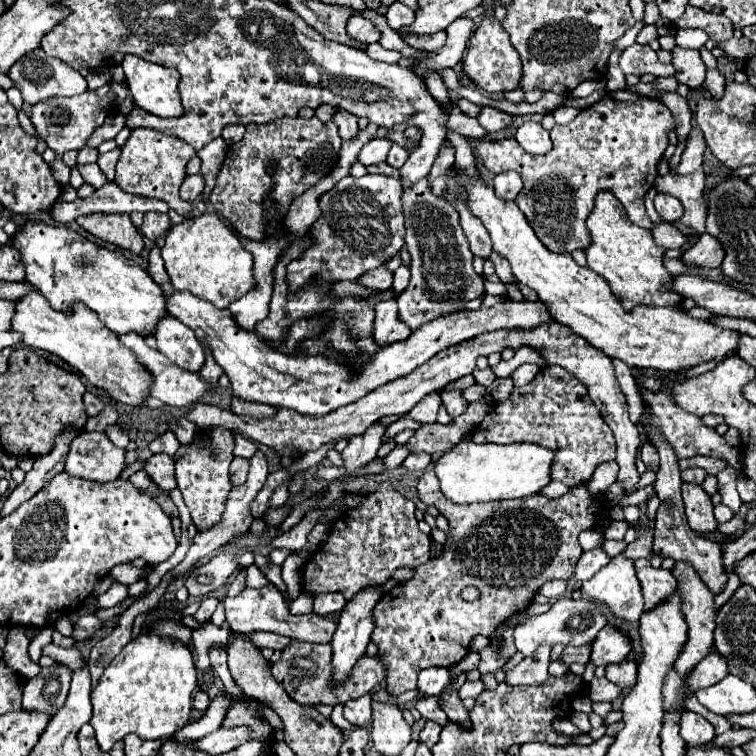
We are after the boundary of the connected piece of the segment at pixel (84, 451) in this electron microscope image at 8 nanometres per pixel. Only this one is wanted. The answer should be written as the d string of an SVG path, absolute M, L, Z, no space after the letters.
M82 432L66 458L66 472L86 480L118 480L126 468L126 448L114 446L102 432Z

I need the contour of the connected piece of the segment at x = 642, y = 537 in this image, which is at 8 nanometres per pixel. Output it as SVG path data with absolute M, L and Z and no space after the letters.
M646 528L638 534L638 538L628 544L628 548L622 552L624 556L630 556L632 560L638 558L650 558L652 556L652 538L654 538L654 528Z

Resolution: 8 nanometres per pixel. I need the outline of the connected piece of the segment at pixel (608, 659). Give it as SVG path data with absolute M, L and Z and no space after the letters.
M606 626L602 632L598 632L596 640L592 642L592 662L596 666L608 666L614 662L620 662L628 656L632 650L630 638L620 632L616 626Z

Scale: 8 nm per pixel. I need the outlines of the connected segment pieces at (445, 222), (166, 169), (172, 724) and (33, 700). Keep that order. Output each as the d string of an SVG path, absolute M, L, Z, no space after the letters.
M428 178L418 180L416 184L412 182L402 182L402 206L404 206L404 216L406 216L406 250L410 252L412 264L410 264L410 284L408 288L396 298L400 318L406 326L412 330L420 328L424 322L430 322L438 316L446 316L456 308L456 300L466 298L466 302L484 296L484 282L482 278L474 272L472 268L472 252L468 248L468 240L460 228L460 214L456 208L446 202L444 198L438 198L432 194Z
M136 128L136 130L132 130L126 144L122 146L120 160L116 164L116 184L130 194L166 200L172 210L176 210L178 214L184 216L192 210L192 204L182 200L178 190L180 190L182 180L186 178L186 164L194 154L196 154L196 150L190 144L186 144L184 140L178 140L176 136L164 134L160 130Z
M138 634L112 660L92 690L94 712L90 724L96 730L98 746L108 752L130 732L144 740L170 738L190 718L196 674L192 650L184 642L172 636Z
M54 662L50 668L42 668L36 678L26 682L22 708L30 712L46 712L48 716L56 714L66 702L70 680L72 670L62 662Z

